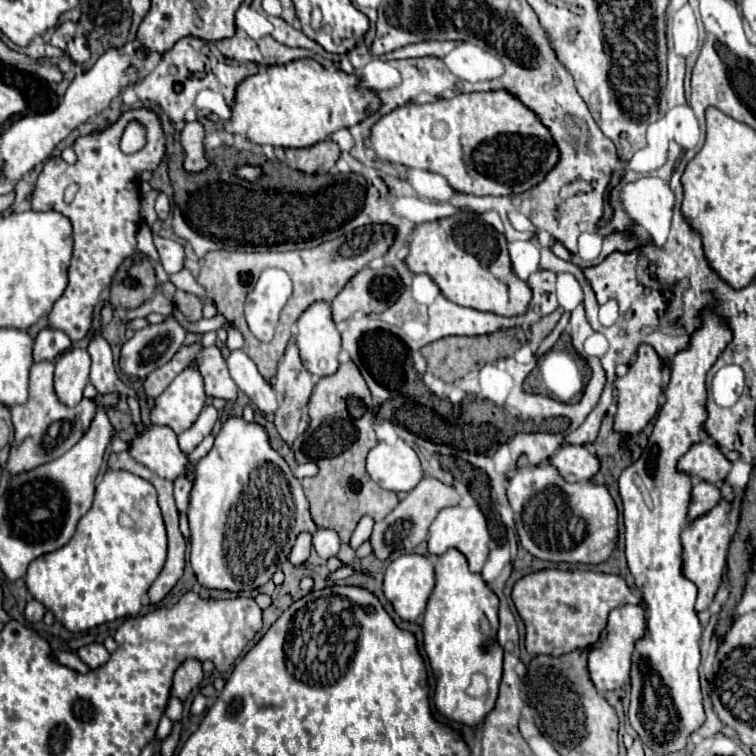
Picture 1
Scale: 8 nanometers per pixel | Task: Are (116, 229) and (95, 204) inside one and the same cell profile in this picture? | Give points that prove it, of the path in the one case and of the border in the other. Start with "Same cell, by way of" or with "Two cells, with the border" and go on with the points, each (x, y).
Same cell, by way of (117, 224), (105, 219)

